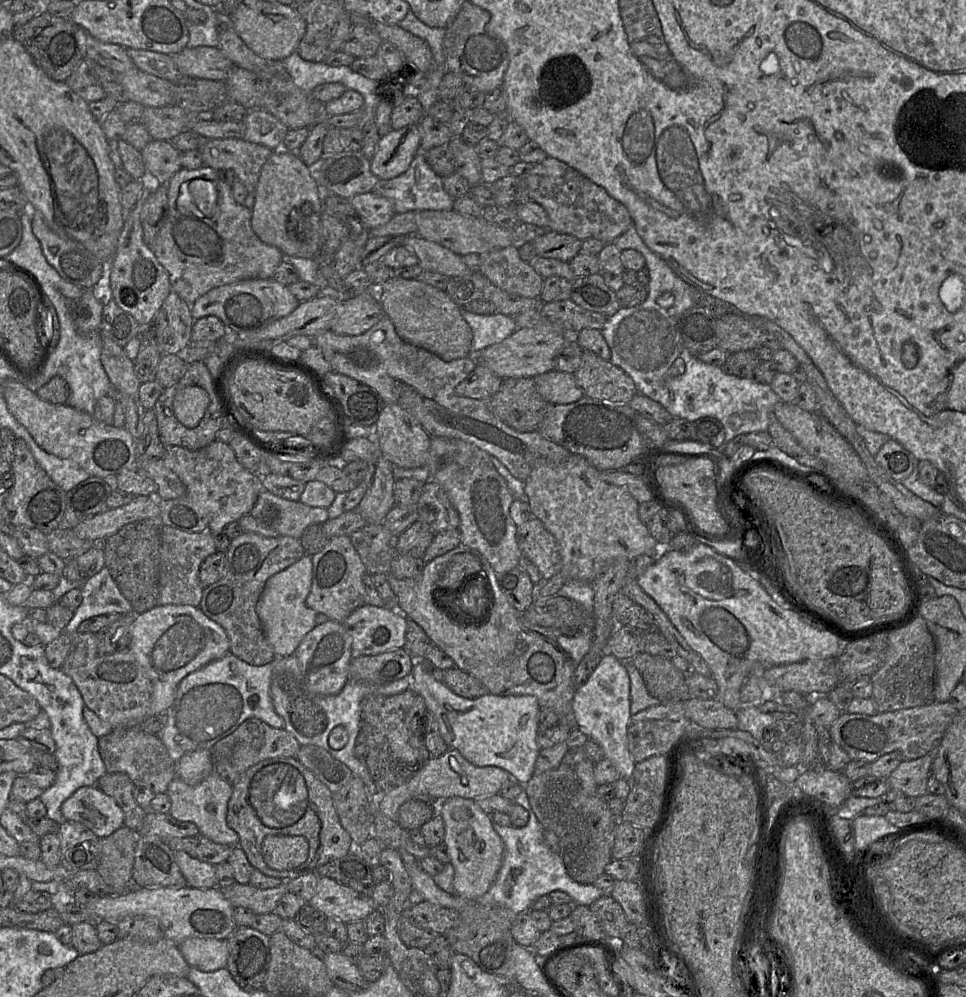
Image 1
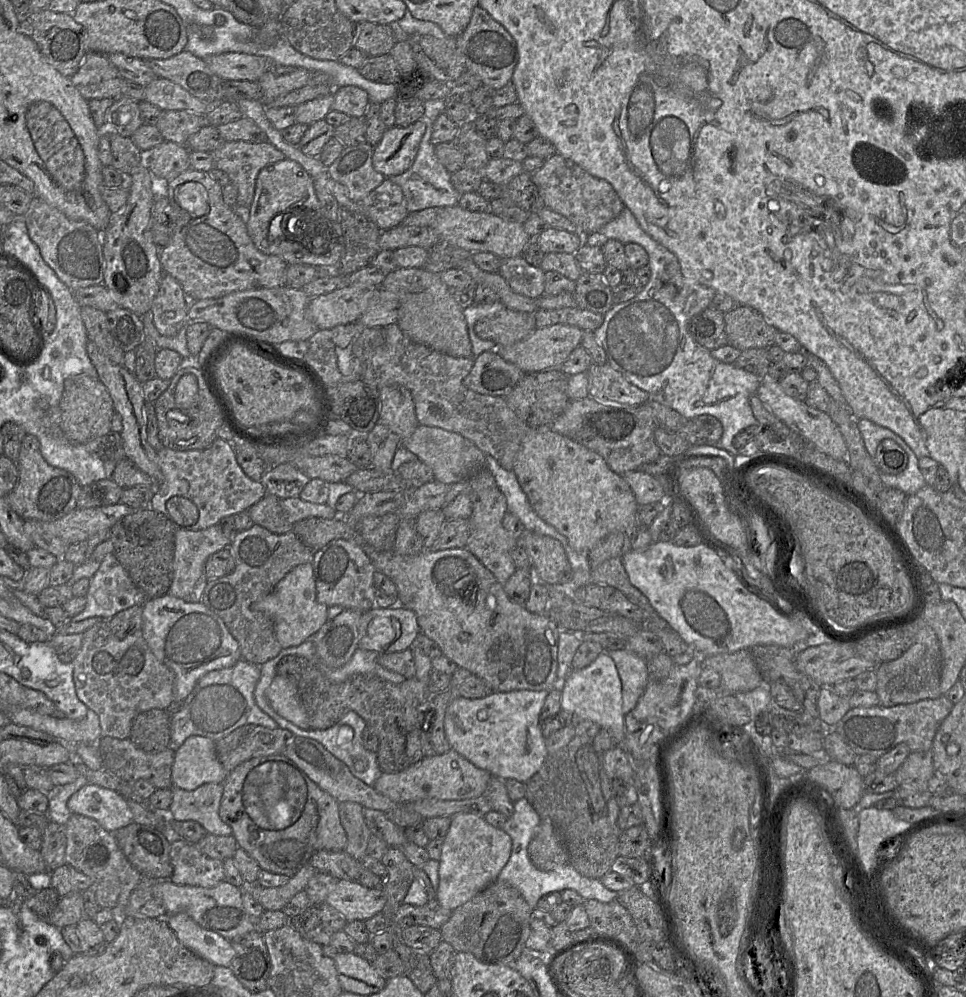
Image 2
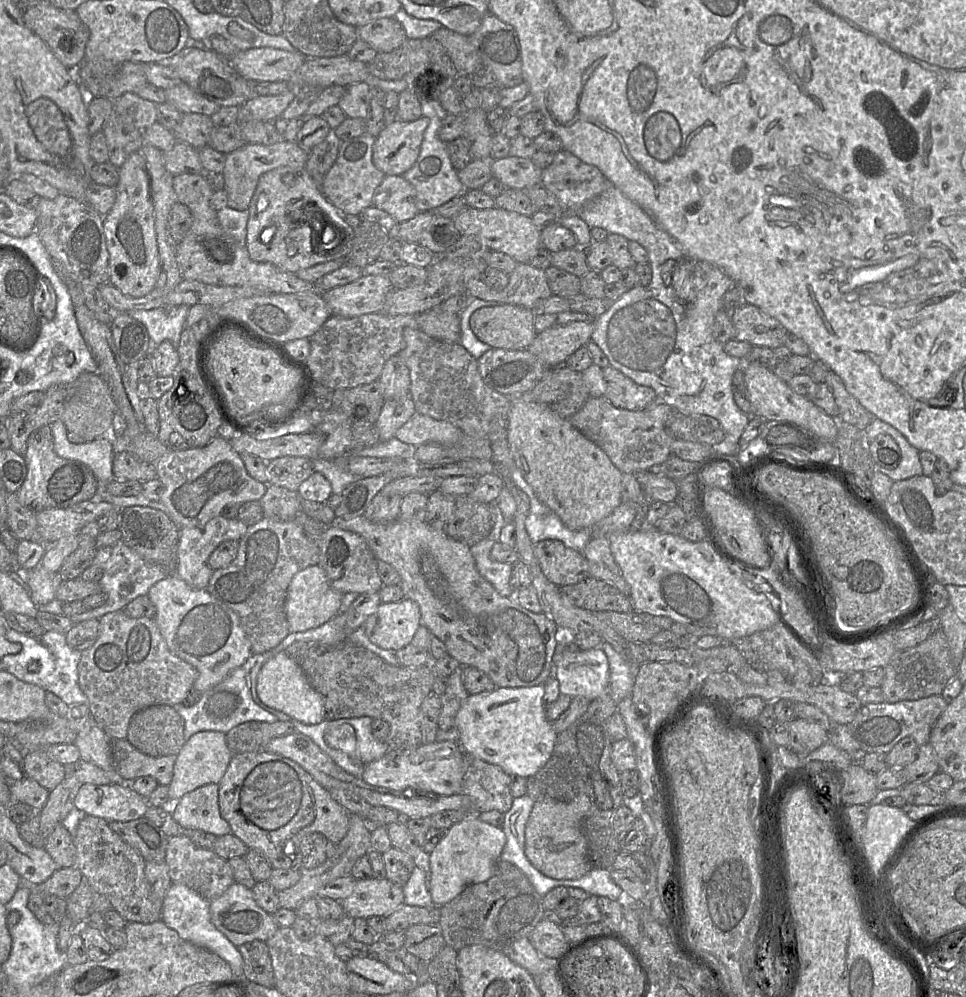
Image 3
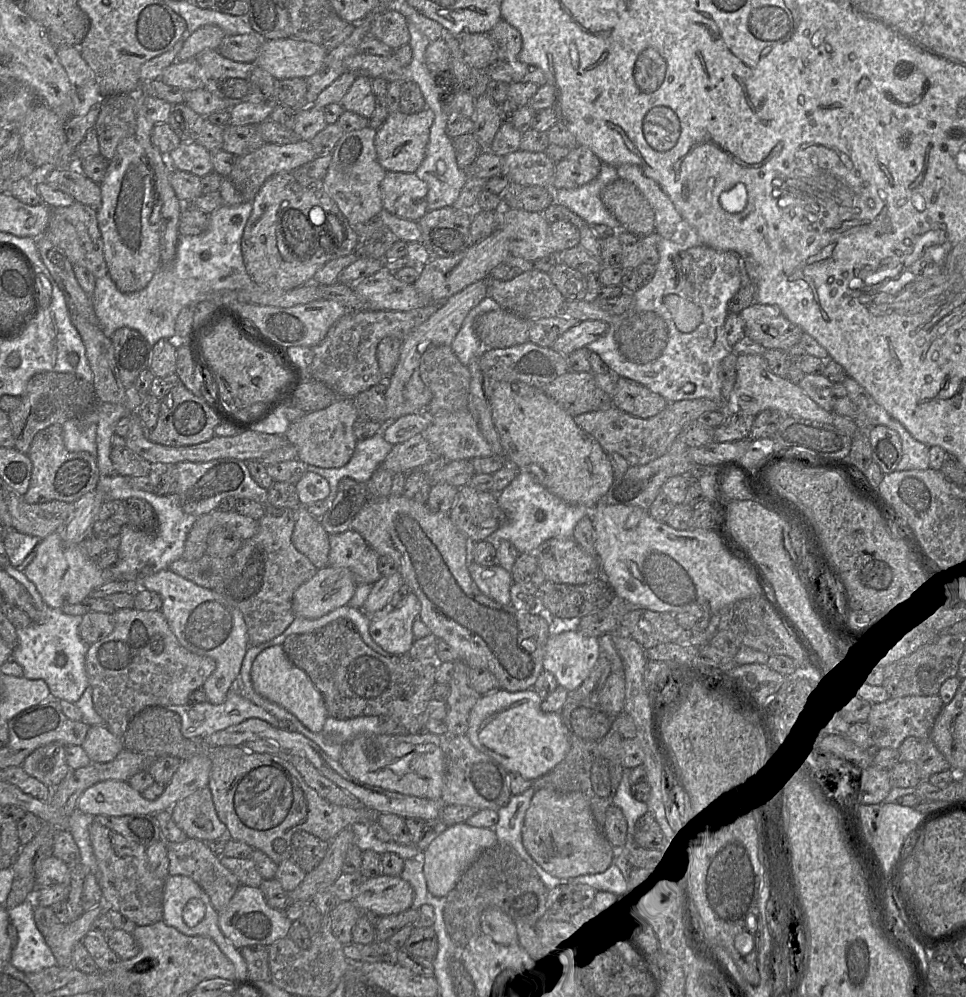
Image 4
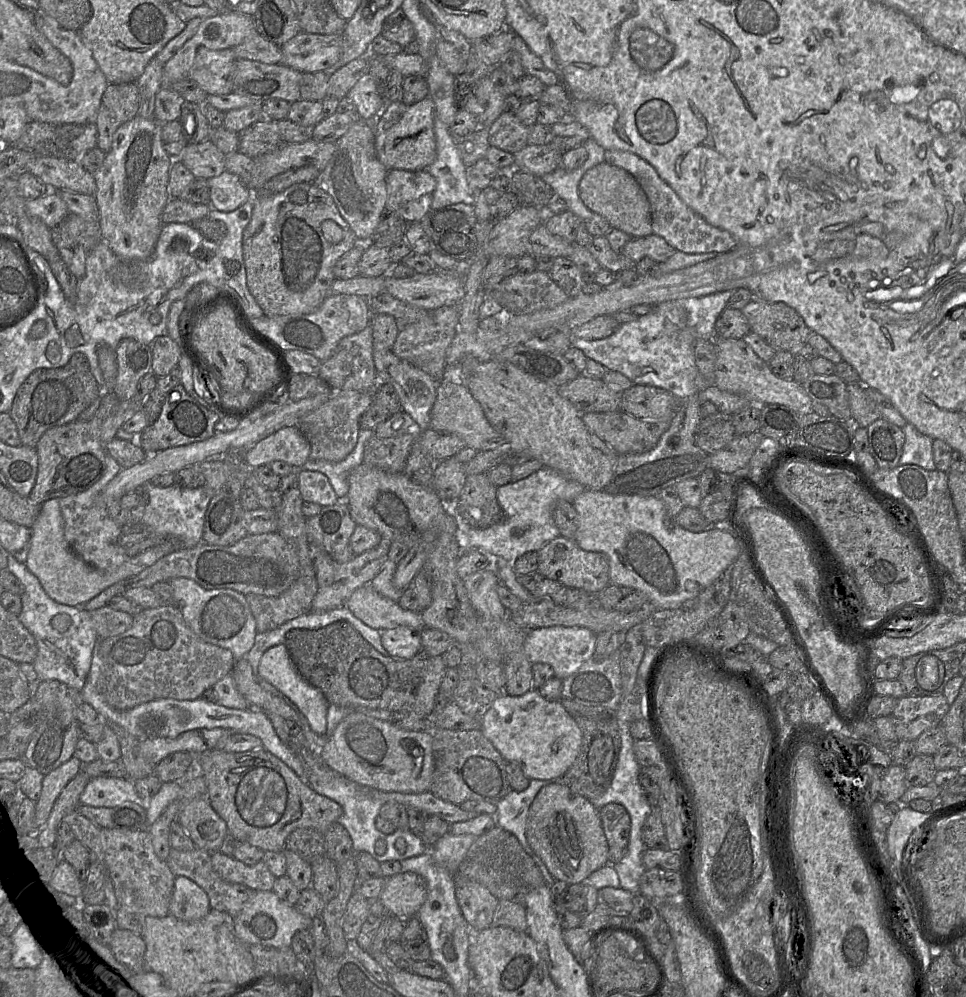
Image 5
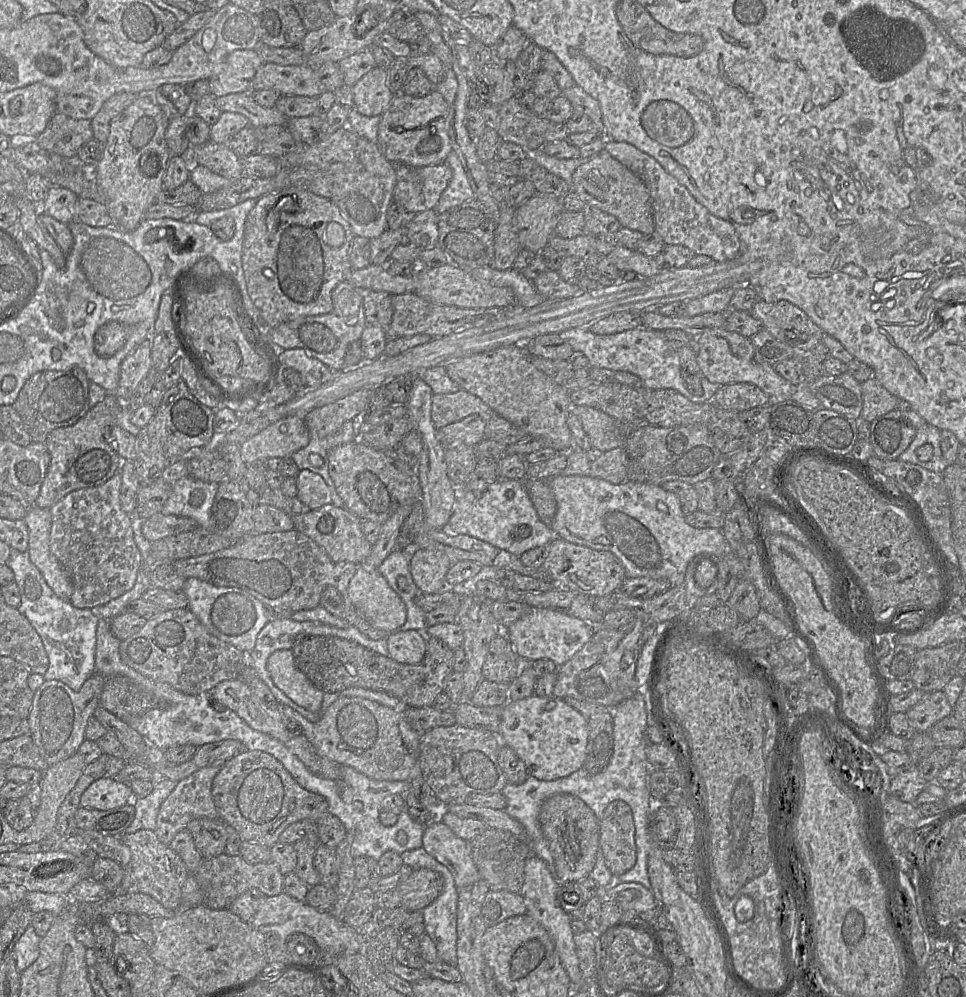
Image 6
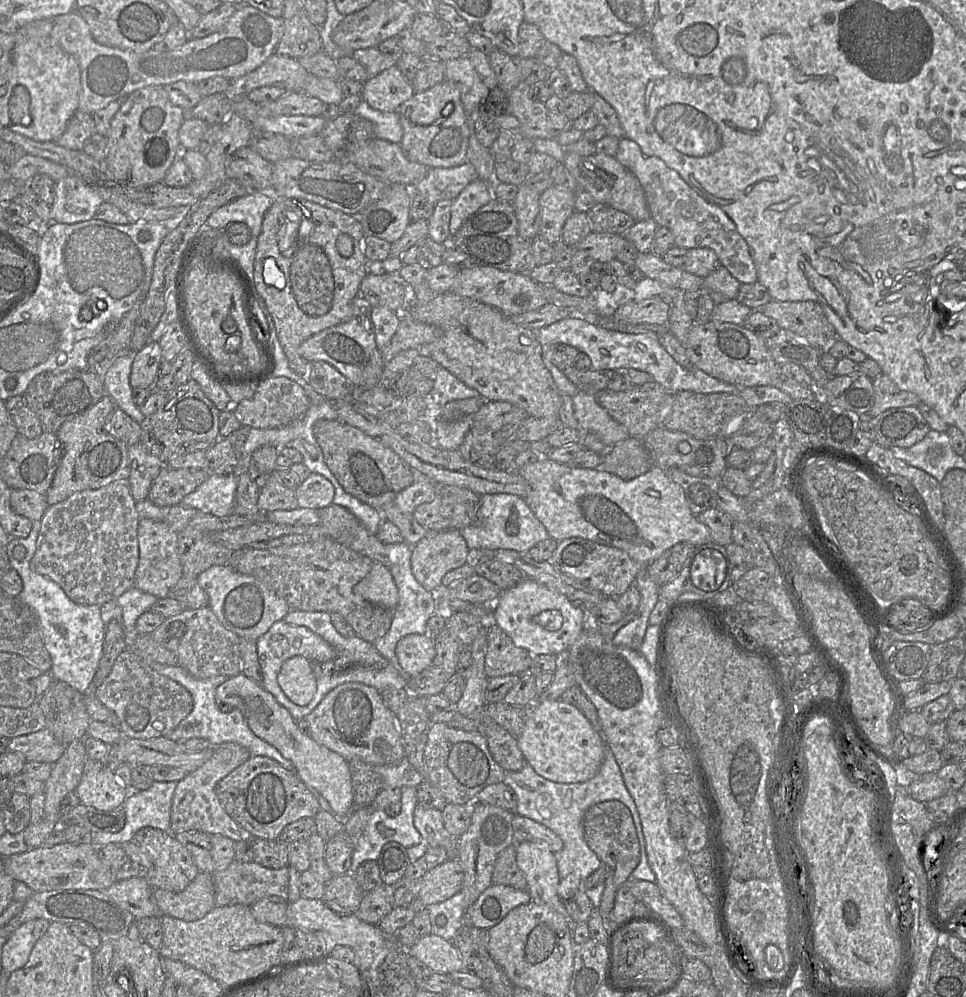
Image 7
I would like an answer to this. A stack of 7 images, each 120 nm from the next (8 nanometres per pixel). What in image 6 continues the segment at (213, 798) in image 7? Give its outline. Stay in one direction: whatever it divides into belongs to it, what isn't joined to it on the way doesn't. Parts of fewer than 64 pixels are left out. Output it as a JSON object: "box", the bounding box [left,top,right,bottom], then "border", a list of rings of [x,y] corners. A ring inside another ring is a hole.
{"box":[155,765,221,846],"border":[[[213,765],[202,768],[187,778],[178,781],[175,789],[161,805],[157,816],[155,833],[163,844],[169,846],[176,834],[185,830],[187,825],[194,819],[201,817],[219,819],[212,797],[212,782],[221,766]]]}

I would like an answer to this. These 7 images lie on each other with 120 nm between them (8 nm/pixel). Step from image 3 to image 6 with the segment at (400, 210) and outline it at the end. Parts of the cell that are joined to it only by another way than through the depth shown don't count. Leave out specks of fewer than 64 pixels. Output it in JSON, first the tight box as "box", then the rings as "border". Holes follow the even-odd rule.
{"box":[393,164,452,214],"border":[[[445,164],[412,168],[397,166],[393,201],[415,214],[435,209],[452,178]]]}

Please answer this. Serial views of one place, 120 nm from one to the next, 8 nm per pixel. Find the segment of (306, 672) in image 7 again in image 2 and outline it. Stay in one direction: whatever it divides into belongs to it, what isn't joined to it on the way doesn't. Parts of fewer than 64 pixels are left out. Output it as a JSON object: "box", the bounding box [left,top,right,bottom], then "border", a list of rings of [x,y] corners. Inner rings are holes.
{"box":[266,675,310,729],"border":[[[276,675],[266,690],[266,698],[271,708],[281,717],[302,729],[310,729],[307,715],[290,680]]]}

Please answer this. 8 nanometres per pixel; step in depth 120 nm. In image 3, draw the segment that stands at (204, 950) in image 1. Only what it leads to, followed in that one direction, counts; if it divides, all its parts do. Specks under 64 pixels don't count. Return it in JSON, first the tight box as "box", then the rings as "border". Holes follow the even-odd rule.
{"box":[161,882,243,977],"border":[[[172,882],[162,901],[161,920],[183,940],[206,948],[223,960],[232,970],[233,976],[243,977],[243,959],[238,947],[233,945],[211,922],[209,901],[199,893],[181,883]]]}

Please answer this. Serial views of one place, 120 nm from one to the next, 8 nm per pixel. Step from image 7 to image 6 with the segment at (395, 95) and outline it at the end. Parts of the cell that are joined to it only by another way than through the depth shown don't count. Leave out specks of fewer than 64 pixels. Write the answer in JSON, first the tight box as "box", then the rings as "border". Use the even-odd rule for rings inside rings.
{"box":[352,66,395,117],"border":[[[376,66],[352,87],[358,113],[375,117],[385,112],[395,96],[387,84],[387,78],[388,70]]]}

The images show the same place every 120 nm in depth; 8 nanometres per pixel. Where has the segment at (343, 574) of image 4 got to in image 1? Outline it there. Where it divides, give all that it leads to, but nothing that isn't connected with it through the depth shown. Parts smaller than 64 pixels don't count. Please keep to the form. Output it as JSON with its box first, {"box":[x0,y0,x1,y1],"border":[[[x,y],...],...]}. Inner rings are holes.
{"box":[256,556,317,658],"border":[[[303,556],[267,580],[256,604],[256,613],[260,618],[266,638],[274,649],[276,658],[292,655],[302,639],[316,626],[317,613],[306,605],[306,598],[312,585],[312,569],[312,556]]]}

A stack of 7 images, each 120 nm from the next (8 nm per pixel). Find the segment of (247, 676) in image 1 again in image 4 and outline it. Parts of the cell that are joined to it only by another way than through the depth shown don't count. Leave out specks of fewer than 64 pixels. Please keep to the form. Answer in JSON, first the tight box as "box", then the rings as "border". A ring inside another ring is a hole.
{"box":[162,678,279,740],"border":[[[239,678],[233,683],[230,691],[227,694],[225,701],[222,704],[214,705],[210,702],[204,702],[196,705],[170,705],[162,706],[167,710],[178,714],[181,718],[181,734],[184,738],[190,740],[201,740],[208,735],[224,730],[228,727],[238,725],[249,719],[259,719],[273,727],[277,727],[279,720],[269,714],[262,708],[254,705],[239,692]]]}

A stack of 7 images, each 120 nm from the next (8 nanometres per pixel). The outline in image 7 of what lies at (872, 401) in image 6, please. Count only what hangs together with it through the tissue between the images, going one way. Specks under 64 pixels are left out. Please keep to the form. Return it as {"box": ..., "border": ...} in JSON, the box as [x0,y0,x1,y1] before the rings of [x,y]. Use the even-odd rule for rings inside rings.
{"box":[868,374,922,418],"border":[[[884,374],[873,379],[872,383],[874,389],[874,404],[868,413],[873,418],[876,418],[890,408],[904,406],[920,407],[922,404],[916,394],[900,389]]]}

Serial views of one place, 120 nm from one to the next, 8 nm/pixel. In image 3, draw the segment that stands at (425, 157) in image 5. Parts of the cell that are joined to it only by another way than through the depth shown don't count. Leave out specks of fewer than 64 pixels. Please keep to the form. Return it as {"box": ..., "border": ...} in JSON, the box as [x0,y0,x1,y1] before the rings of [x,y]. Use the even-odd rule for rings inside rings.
{"box":[374,116,428,175],"border":[[[425,116],[411,122],[395,120],[386,124],[375,138],[374,165],[385,175],[403,175],[416,162],[428,125]]]}

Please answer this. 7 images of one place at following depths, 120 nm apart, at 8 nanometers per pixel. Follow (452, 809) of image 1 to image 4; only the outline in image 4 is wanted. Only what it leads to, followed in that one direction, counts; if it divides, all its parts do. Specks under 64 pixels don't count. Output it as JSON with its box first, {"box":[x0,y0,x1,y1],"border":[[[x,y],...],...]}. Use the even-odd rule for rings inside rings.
{"box":[422,823,497,897],"border":[[[466,823],[448,827],[422,853],[423,873],[428,891],[436,897],[446,897],[479,854],[497,842],[494,829],[473,827]]]}

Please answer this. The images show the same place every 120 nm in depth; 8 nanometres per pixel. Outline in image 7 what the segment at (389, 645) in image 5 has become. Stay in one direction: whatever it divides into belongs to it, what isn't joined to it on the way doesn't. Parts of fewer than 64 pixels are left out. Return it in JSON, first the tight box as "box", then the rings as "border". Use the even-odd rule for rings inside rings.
{"box":[396,634,436,676],"border":[[[409,634],[396,646],[398,662],[408,676],[415,676],[431,665],[436,649],[433,637],[429,634]]]}

